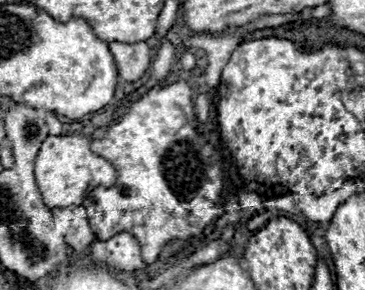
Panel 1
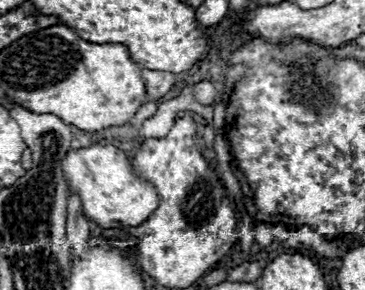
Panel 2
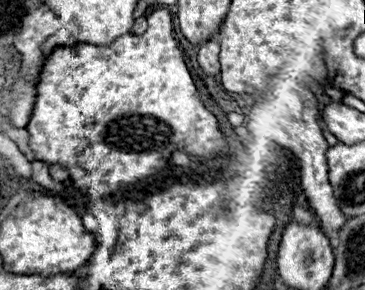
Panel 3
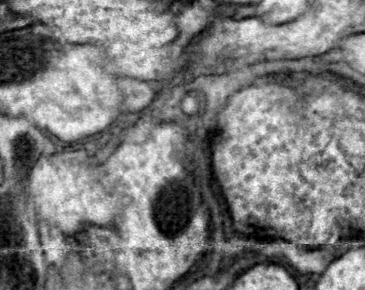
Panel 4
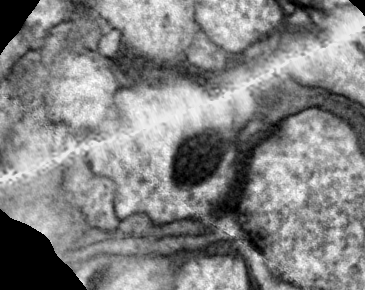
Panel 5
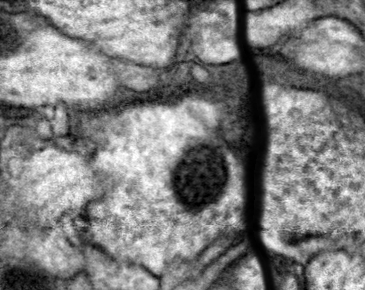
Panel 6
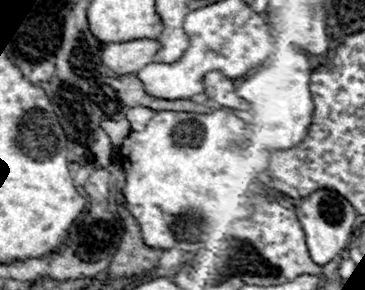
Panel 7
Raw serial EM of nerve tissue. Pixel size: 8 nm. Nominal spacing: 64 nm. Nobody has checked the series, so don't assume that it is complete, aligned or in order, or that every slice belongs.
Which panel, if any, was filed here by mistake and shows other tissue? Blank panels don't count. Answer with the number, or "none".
7

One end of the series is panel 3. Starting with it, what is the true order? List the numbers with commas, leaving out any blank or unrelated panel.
3, 6, 5, 1, 4, 2

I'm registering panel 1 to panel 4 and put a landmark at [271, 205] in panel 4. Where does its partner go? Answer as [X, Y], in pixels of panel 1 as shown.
[277, 160]

